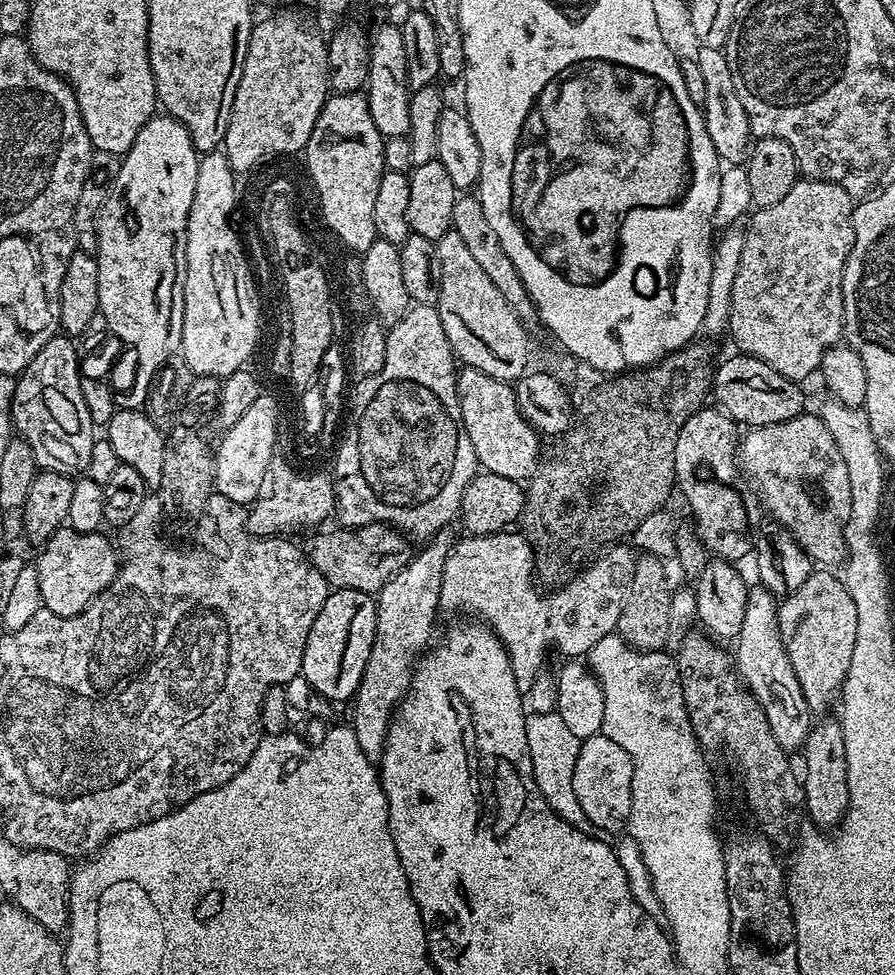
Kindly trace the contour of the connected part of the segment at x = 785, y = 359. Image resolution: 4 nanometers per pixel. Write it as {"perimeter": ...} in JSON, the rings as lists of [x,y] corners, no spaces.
{"perimeter":[[[798,178],[782,202],[756,208],[751,213],[752,221],[744,228],[734,290],[730,290],[726,329],[743,355],[766,362],[766,366],[778,370],[778,374],[786,378],[804,382],[812,371],[815,373],[819,369],[828,348],[841,343],[844,335],[844,267],[854,246],[853,207],[854,197],[846,194],[842,186],[825,180]]]}

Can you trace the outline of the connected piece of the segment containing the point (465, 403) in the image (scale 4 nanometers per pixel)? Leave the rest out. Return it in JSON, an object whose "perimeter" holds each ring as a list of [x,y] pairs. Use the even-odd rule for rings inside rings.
{"perimeter":[[[464,366],[456,373],[456,389],[462,410],[462,422],[466,434],[470,434],[470,446],[474,446],[477,465],[485,472],[502,474],[502,478],[510,478],[517,482],[531,480],[542,463],[542,455],[540,456],[542,436],[541,433],[533,430],[530,422],[526,422],[526,418],[522,418],[516,402],[515,387],[509,381],[490,378],[486,374],[482,374],[482,370]]]}

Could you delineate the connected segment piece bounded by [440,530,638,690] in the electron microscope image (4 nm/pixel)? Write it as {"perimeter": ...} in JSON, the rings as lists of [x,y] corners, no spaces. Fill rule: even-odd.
{"perimeter":[[[505,530],[496,532],[493,536],[465,535],[457,539],[451,554],[446,558],[446,566],[442,574],[442,590],[440,591],[440,608],[448,612],[469,612],[469,617],[479,618],[483,623],[495,632],[498,639],[504,643],[508,657],[514,670],[516,685],[522,690],[528,690],[532,679],[540,672],[544,659],[551,648],[560,648],[564,656],[587,657],[592,647],[602,638],[613,635],[616,632],[618,614],[622,614],[622,602],[626,590],[630,586],[630,578],[634,574],[638,556],[627,543],[618,542],[612,552],[612,556],[604,556],[592,572],[584,572],[572,588],[568,588],[568,596],[564,596],[559,590],[552,592],[552,597],[547,600],[536,593],[532,585],[534,580],[534,553],[532,543],[519,531]]]}

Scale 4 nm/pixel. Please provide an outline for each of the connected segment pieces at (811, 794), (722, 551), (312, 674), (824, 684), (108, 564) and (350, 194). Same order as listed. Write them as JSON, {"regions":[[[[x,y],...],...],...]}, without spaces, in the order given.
{"regions":[[[[835,719],[828,720],[825,724],[820,724],[820,722],[813,723],[812,729],[808,731],[802,755],[804,755],[802,783],[807,819],[812,819],[816,823],[813,825],[819,826],[821,829],[831,829],[833,826],[839,825],[848,810],[846,742],[844,741],[844,732],[840,729],[839,723]]],[[[705,406],[697,410],[678,430],[678,446],[674,446],[674,470],[676,471],[676,488],[684,495],[688,508],[692,511],[691,523],[696,525],[696,533],[702,538],[713,557],[722,560],[740,562],[750,552],[750,536],[744,531],[748,528],[748,508],[744,505],[744,496],[736,485],[742,472],[738,467],[738,425],[731,416],[727,416],[719,407]]],[[[338,588],[329,591],[326,602],[322,602],[322,610],[318,610],[318,618],[314,618],[314,626],[310,626],[310,638],[306,638],[306,650],[302,654],[300,675],[313,687],[318,695],[328,702],[333,700],[351,701],[362,682],[362,674],[366,670],[366,662],[370,662],[370,650],[376,637],[376,602],[369,593],[353,588]]],[[[814,570],[788,596],[779,601],[778,630],[782,634],[782,646],[786,646],[786,654],[790,658],[790,666],[794,670],[794,678],[798,678],[798,686],[802,686],[802,694],[813,714],[828,712],[841,699],[844,679],[850,670],[850,657],[854,655],[854,642],[858,638],[858,610],[854,606],[854,598],[850,598],[850,590],[846,590],[843,579],[832,570]]],[[[65,526],[52,535],[39,549],[40,557],[34,560],[38,574],[43,607],[59,616],[77,616],[118,574],[122,563],[117,545],[104,537],[103,531],[79,532]]],[[[363,91],[358,92],[338,92],[327,97],[322,110],[318,114],[318,118],[314,122],[314,130],[311,138],[308,140],[308,145],[302,149],[302,156],[308,163],[308,172],[312,177],[310,178],[312,184],[319,184],[321,191],[323,191],[325,212],[328,213],[328,220],[331,221],[333,228],[340,232],[350,245],[355,245],[355,248],[369,248],[372,243],[378,238],[376,235],[376,227],[374,226],[374,202],[378,195],[378,182],[382,182],[385,174],[384,166],[384,142],[386,137],[380,133],[378,126],[374,126],[374,118],[370,118],[370,106],[368,105],[367,95]]]]}

